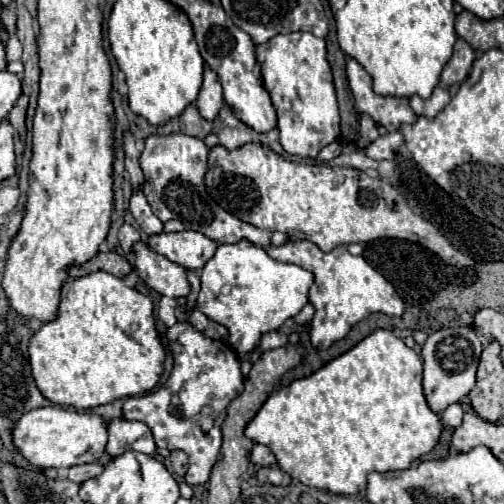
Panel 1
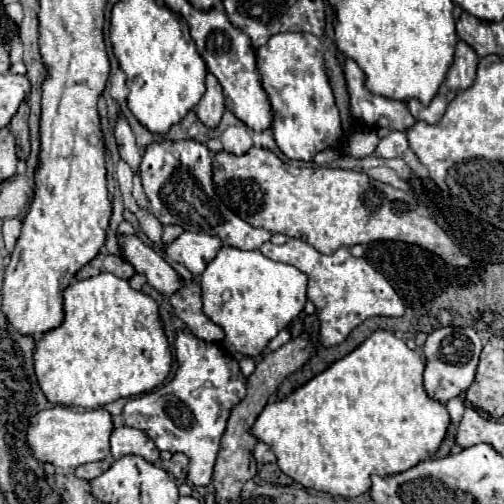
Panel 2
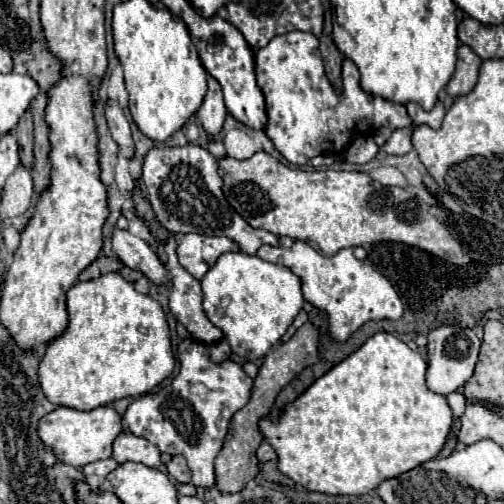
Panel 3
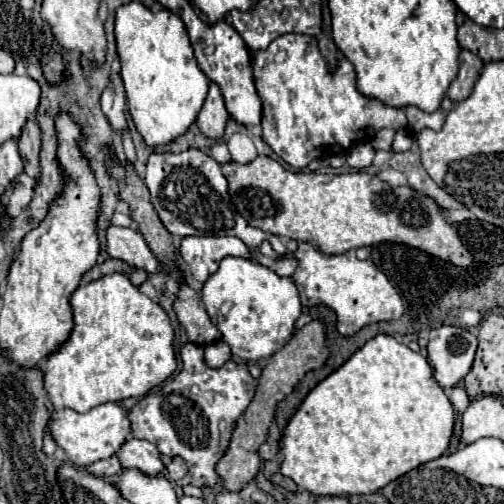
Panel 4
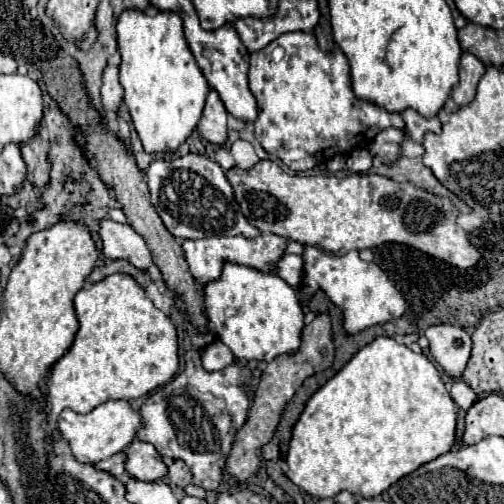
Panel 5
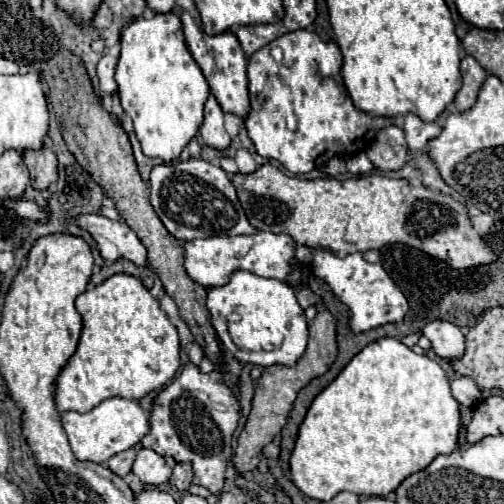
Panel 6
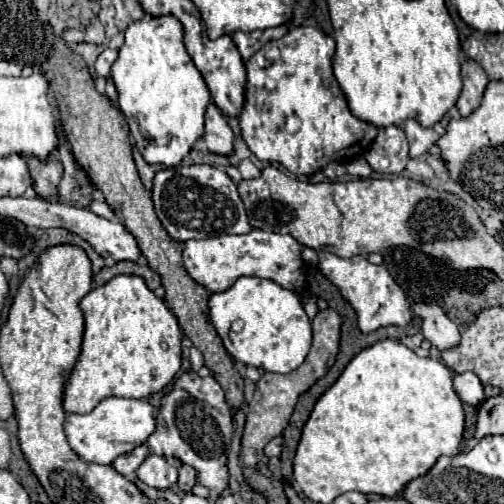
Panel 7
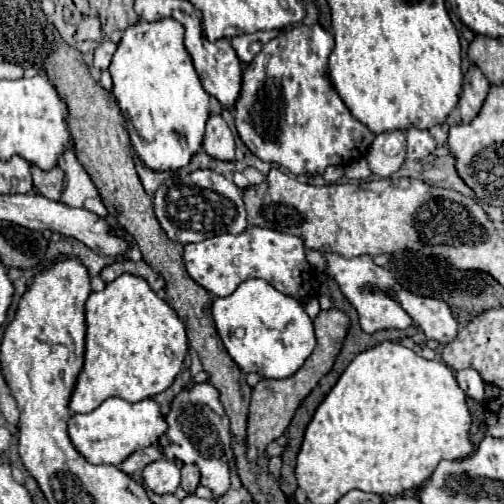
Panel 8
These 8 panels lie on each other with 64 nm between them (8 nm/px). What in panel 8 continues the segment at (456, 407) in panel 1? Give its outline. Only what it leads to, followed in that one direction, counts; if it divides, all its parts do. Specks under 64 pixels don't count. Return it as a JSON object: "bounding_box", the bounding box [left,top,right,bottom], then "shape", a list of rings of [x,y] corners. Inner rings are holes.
{"bounding_box":[456,368,484,402],"shape":[[[472,368],[456,372],[456,382],[464,390],[464,394],[476,402],[484,402],[484,380]]]}

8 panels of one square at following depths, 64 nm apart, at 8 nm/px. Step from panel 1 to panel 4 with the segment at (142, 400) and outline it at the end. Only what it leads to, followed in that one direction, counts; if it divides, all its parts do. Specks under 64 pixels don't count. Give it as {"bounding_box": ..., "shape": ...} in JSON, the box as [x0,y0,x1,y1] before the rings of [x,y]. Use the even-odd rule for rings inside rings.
{"bounding_box":[128,342,254,488],"shape":[[[192,342],[180,348],[180,358],[180,374],[158,392],[144,396],[128,412],[132,436],[156,444],[166,456],[182,456],[190,468],[192,484],[214,488],[218,484],[214,466],[224,456],[232,436],[232,426],[224,424],[224,416],[240,416],[246,410],[254,396],[254,378],[244,362],[228,360],[222,368],[210,368],[204,360],[204,348]]]}

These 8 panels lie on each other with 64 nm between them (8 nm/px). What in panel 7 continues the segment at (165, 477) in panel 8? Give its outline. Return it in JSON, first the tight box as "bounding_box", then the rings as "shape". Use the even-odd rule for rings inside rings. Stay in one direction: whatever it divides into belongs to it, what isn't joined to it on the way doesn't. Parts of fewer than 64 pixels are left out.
{"bounding_box":[136,454,178,490],"shape":[[[148,454],[144,464],[140,464],[140,468],[136,470],[136,476],[148,484],[148,486],[154,486],[154,488],[160,488],[160,490],[166,490],[170,488],[172,484],[176,484],[178,480],[178,470],[174,466],[170,466],[162,456],[156,456],[156,454]]]}

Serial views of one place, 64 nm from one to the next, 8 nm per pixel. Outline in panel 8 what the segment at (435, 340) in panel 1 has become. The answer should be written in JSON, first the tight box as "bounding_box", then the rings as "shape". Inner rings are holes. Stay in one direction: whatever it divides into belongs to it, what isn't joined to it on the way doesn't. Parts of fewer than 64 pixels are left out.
{"bounding_box":[392,286,458,346],"shape":[[[396,286],[392,292],[396,300],[402,304],[402,308],[410,314],[410,318],[422,328],[428,340],[436,340],[444,346],[456,338],[458,324],[452,318],[450,308],[444,300],[422,298],[400,286]]]}

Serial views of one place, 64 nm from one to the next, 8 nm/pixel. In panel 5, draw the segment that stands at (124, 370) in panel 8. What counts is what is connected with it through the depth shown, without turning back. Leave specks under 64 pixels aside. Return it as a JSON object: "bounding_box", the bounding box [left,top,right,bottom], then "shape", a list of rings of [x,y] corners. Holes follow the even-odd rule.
{"bounding_box":[45,274,178,439],"shape":[[[112,274],[104,280],[84,288],[74,298],[74,310],[80,322],[80,328],[74,336],[70,350],[58,358],[48,374],[46,382],[49,413],[45,429],[45,439],[50,439],[57,432],[58,414],[64,408],[86,414],[108,400],[134,400],[154,388],[166,384],[178,370],[178,334],[170,318],[158,310],[144,290],[128,274]]]}

